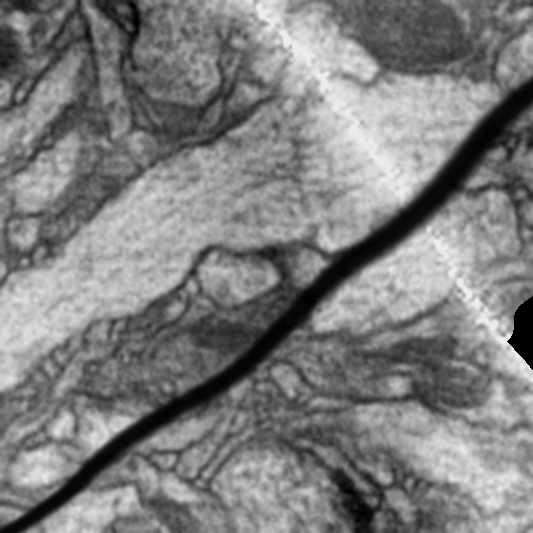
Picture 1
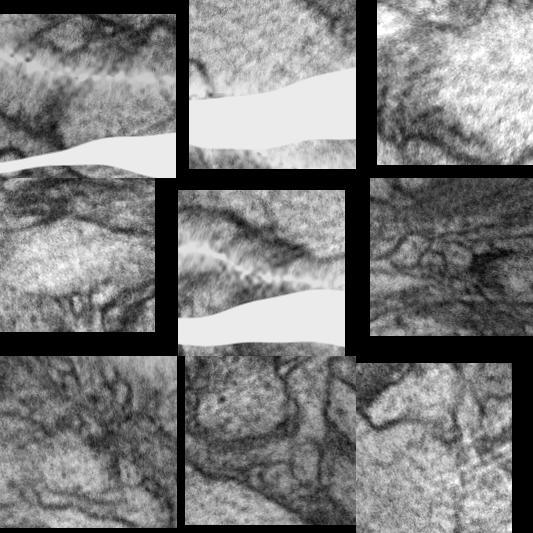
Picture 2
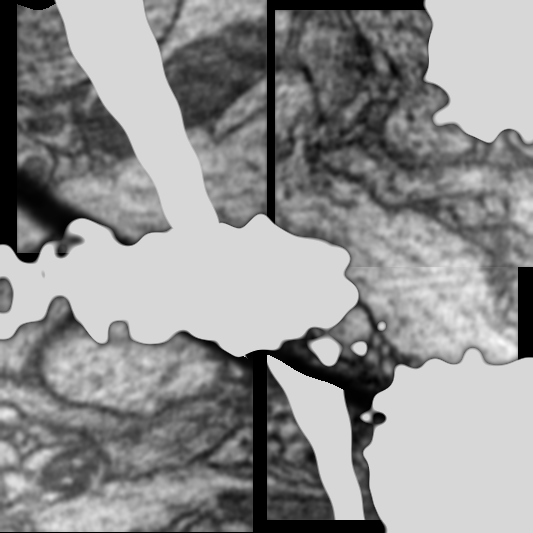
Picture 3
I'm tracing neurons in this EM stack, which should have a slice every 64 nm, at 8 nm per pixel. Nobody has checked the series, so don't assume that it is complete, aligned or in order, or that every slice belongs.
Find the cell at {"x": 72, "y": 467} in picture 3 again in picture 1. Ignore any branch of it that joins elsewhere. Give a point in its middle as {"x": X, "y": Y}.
{"x": 456, "y": 387}

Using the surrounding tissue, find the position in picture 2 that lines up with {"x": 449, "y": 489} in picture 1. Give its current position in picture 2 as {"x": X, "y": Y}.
{"x": 39, "y": 302}

